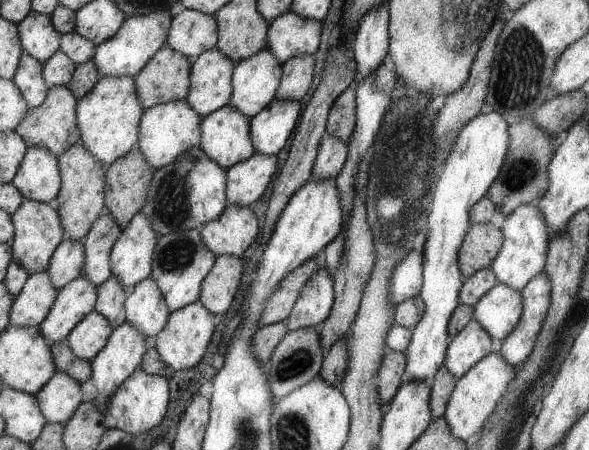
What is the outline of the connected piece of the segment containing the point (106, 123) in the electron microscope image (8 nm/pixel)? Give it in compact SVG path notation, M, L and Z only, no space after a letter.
M102 77L78 104L78 125L85 145L108 168L119 158L137 148L140 122L146 108L138 95L134 77Z

